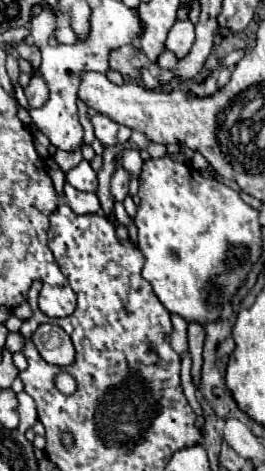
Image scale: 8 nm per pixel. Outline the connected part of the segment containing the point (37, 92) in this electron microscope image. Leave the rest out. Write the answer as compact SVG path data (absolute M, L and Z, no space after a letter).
M35 74L29 82L29 86L25 88L25 96L29 100L29 106L41 108L47 102L47 82L45 82L45 78Z

